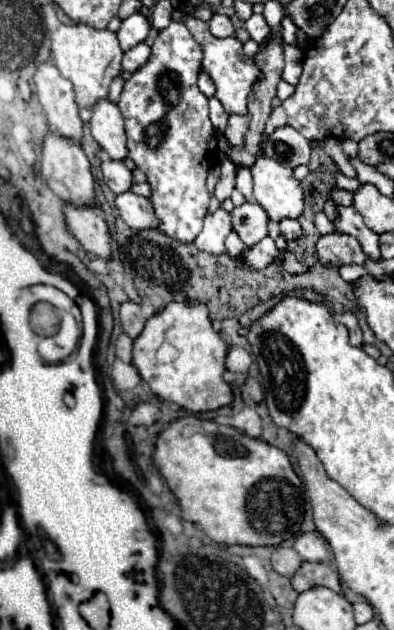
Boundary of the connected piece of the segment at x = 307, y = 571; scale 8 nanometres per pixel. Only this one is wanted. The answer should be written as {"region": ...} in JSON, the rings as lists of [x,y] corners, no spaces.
{"region":[[[304,562],[302,568],[292,576],[292,586],[296,592],[302,590],[310,590],[314,586],[326,586],[338,594],[342,592],[340,586],[340,578],[338,572],[334,570],[332,564],[312,564],[312,562]]]}

